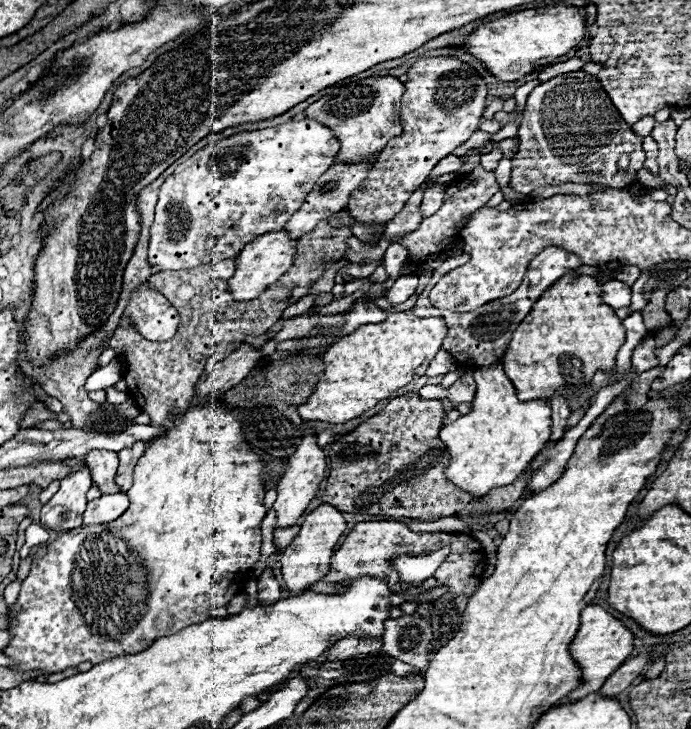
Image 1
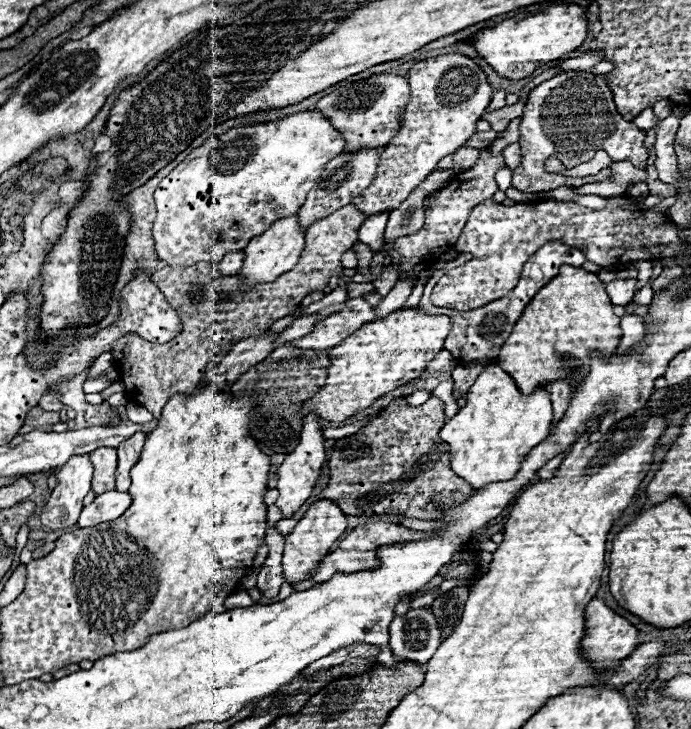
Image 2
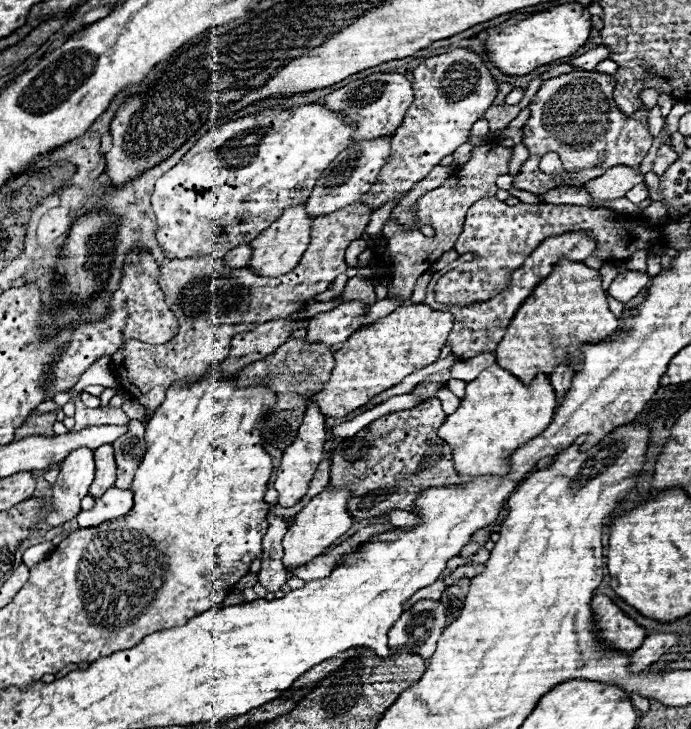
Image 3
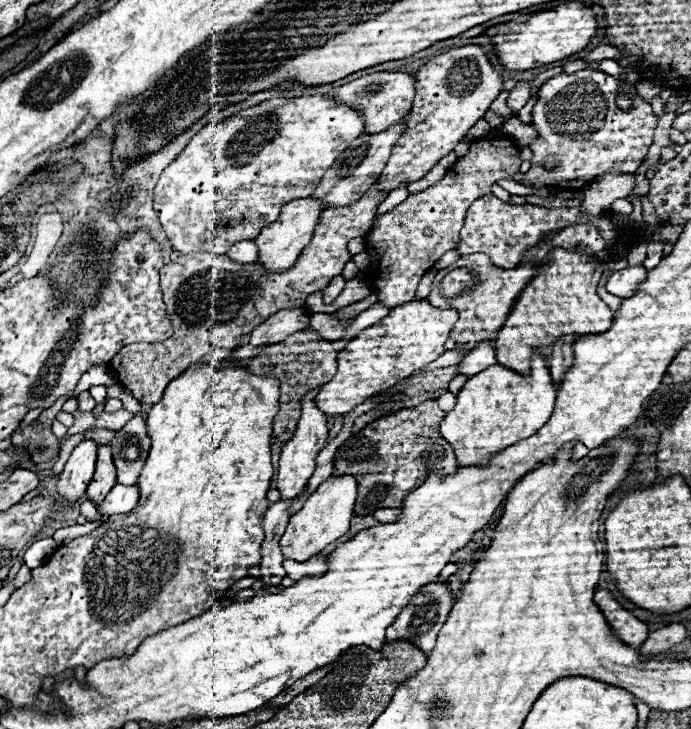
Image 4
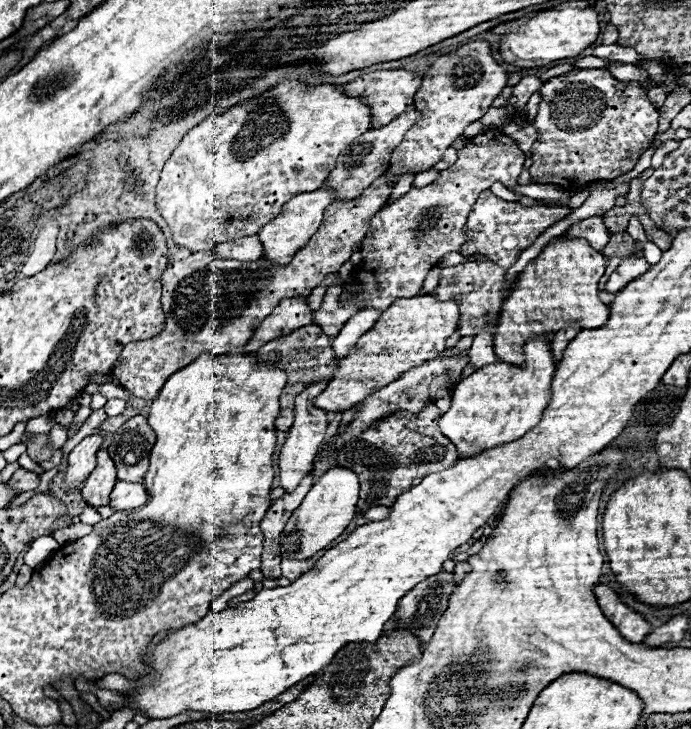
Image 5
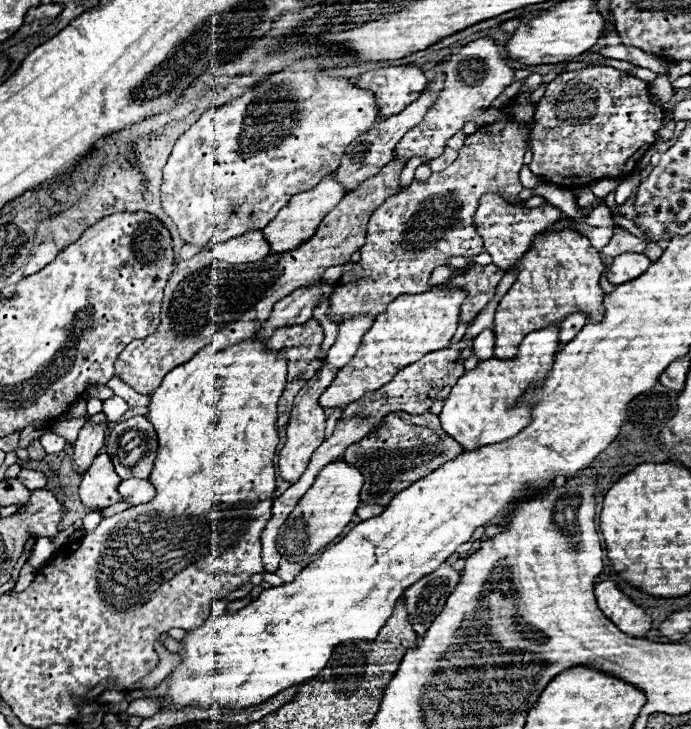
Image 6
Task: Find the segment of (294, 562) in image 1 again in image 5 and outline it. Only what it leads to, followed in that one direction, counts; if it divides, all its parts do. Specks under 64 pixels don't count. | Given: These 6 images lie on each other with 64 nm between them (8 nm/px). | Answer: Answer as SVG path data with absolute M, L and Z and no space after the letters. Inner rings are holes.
M330 468L306 494L302 504L292 512L282 538L280 538L280 550L282 558L294 558L294 560L306 560L314 556L316 552L324 550L332 540L336 540L346 526L352 522L356 514L356 502L358 502L358 476L348 468Z

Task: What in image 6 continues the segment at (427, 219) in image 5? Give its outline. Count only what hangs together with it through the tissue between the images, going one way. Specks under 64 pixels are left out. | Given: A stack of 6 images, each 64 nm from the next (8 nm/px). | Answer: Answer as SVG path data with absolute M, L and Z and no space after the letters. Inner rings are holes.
M530 94L518 98L516 104L510 104L502 110L502 118L496 124L484 126L478 132L470 134L464 142L464 148L458 150L458 158L442 172L434 172L426 184L412 182L408 188L398 192L396 196L390 196L372 216L368 222L368 232L366 232L366 244L360 248L362 260L352 264L352 270L340 278L338 286L334 288L332 294L332 306L330 306L330 316L334 320L340 318L348 320L358 314L370 314L378 316L386 310L394 298L402 294L418 294L428 290L428 278L430 272L436 266L446 266L452 256L476 256L480 254L482 248L482 238L476 234L472 226L472 216L476 212L478 200L484 192L502 192L502 198L508 200L510 204L522 204L518 200L518 194L522 192L522 184L518 180L518 172L524 166L524 144L526 144L526 134L532 128L532 118L534 118L534 106L530 104Z

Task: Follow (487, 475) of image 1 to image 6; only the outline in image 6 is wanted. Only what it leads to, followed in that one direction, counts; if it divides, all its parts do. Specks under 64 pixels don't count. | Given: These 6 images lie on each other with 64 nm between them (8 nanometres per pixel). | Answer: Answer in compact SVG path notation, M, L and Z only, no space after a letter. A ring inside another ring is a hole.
M548 326L526 334L518 348L514 360L486 360L458 378L450 396L446 398L444 410L440 412L440 426L448 436L452 436L464 450L476 450L480 446L490 446L504 442L518 432L522 432L532 422L532 406L516 404L534 384L542 382L552 370L554 354L558 348L558 326Z

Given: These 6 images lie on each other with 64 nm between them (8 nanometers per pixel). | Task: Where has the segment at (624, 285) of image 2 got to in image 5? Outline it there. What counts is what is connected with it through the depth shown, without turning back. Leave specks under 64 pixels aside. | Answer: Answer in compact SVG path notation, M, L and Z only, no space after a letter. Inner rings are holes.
M624 258L622 264L610 274L610 280L606 282L606 290L616 294L620 290L624 290L634 278L640 278L642 272L646 272L650 268L650 264L644 258Z

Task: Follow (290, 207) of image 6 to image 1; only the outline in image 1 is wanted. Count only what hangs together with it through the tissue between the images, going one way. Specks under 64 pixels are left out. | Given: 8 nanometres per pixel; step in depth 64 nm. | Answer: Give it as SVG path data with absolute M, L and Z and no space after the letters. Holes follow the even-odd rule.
M286 230L258 236L254 242L246 244L244 250L236 256L236 274L228 280L228 290L232 294L232 300L248 302L258 298L266 290L266 286L276 282L292 266L294 250L296 250L296 242L288 238Z

